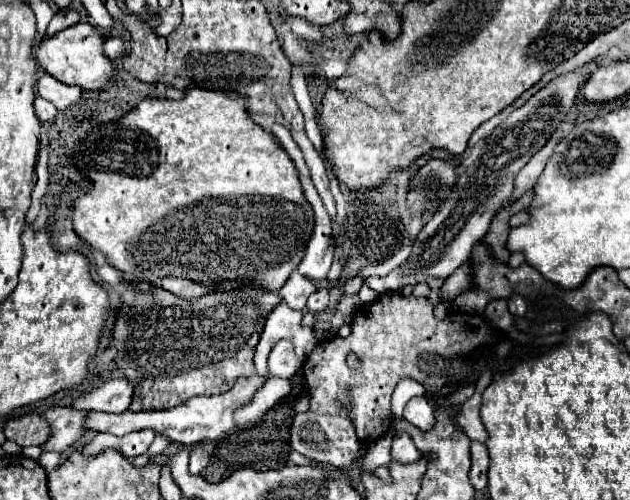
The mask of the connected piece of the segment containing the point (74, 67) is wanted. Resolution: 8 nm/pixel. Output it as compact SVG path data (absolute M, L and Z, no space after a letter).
M77 23L69 29L55 33L53 37L45 37L37 49L37 61L43 71L47 71L51 77L59 79L65 85L77 85L81 89L99 91L105 89L105 83L115 71L113 61L103 55L103 43L105 37L101 37L93 25Z

